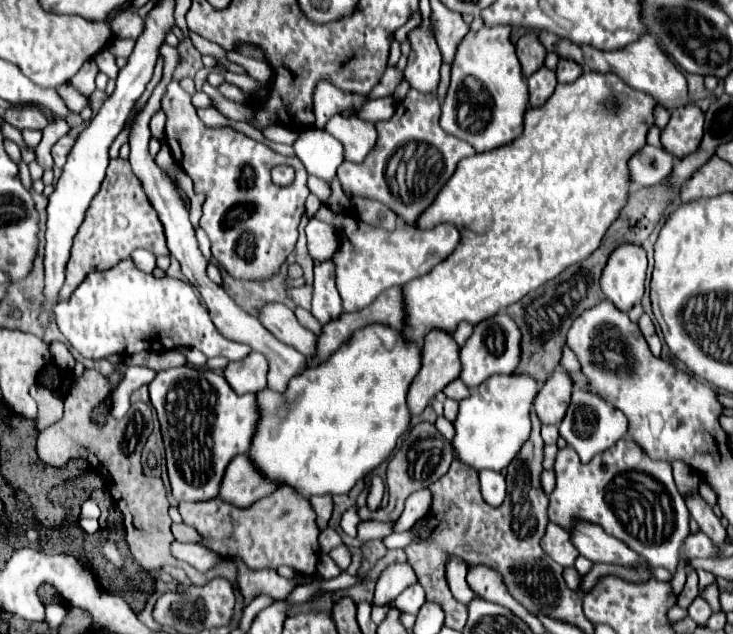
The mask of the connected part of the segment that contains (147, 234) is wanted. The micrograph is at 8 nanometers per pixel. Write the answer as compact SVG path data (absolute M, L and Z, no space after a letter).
M117 157L110 159L106 179L98 195L90 203L86 219L74 237L72 255L66 265L66 279L58 293L60 301L70 299L74 289L84 281L90 271L110 269L122 259L128 259L134 249L148 249L154 255L168 255L158 213L154 213L154 207L150 207L150 201L146 199L142 184L133 173L128 159Z

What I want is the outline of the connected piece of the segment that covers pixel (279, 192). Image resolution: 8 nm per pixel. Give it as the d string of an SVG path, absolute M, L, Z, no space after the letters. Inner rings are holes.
M178 81L168 83L162 95L162 111L168 117L166 141L176 163L192 177L196 193L206 195L200 227L212 241L212 257L236 279L272 277L296 245L304 203L310 195L302 161L298 157L282 157L230 127L206 127ZM276 165L294 167L296 175L290 185L278 187L272 181L270 171Z

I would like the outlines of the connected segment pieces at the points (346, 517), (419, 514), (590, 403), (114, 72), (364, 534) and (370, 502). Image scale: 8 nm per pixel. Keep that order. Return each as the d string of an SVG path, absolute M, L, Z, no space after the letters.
M355 505L346 511L340 520L342 530L351 537L354 537L354 519L358 519L357 511L358 507Z
M422 489L422 491L416 491L408 497L406 501L406 507L404 507L404 513L400 515L398 523L396 523L396 531L406 531L406 529L412 529L414 523L418 519L422 519L428 511L430 511L430 503L432 503L432 493L430 489Z
M574 389L568 413L560 423L560 437L564 437L566 443L576 449L582 463L588 463L594 455L610 449L620 437L624 437L626 429L628 429L628 419L620 409L606 403L598 395L592 395L584 389Z
M108 49L100 51L100 53L94 57L94 61L96 61L98 69L100 69L102 73L106 73L110 79L116 79L116 77L118 77L120 67L116 65L116 57L114 57L114 55L112 55Z
M362 521L358 525L358 537L362 541L372 541L372 539L384 539L390 533L394 533L394 523L396 521L388 521L388 523L380 523L380 521Z
M374 474L371 478L371 487L367 497L367 507L370 510L374 511L380 507L384 492L384 480L380 476Z

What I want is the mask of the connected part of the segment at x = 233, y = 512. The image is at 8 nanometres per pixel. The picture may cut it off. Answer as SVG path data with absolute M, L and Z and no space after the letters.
M290 485L276 489L272 495L258 499L256 503L252 503L250 507L244 507L244 509L238 509L218 497L214 497L210 501L200 501L200 503L180 503L178 509L180 509L184 523L196 527L206 537L206 541L202 545L216 551L218 555L240 557L250 569L264 569L264 567L278 569L280 565L288 565L302 575L316 573L316 563L318 563L318 555L320 555L320 547L318 547L320 529L316 527L316 515L312 511L310 503L304 497L300 497L298 493L294 493L294 487L290 487Z

